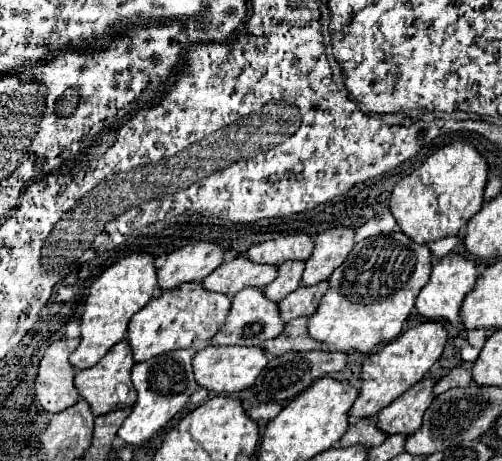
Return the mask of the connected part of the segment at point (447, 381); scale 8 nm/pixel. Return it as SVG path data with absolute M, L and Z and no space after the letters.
M456 367L452 371L448 371L448 375L444 375L438 383L436 383L436 395L452 389L452 387L468 387L472 383L472 371L464 369L464 367Z

